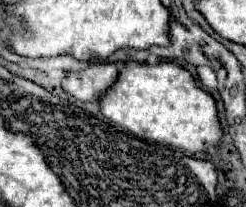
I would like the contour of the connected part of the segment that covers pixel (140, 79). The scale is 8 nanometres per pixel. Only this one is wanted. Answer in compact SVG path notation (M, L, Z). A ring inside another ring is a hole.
M125 62L119 80L99 102L105 118L131 132L135 138L159 146L177 148L185 154L201 154L211 146L217 148L223 140L223 126L217 112L215 98L205 92L195 78L173 62L159 62L155 66Z

